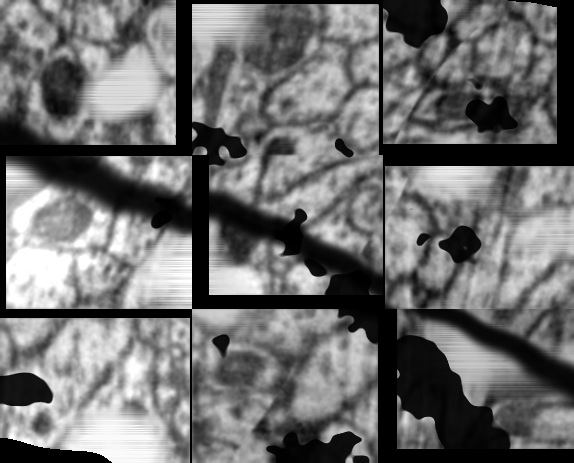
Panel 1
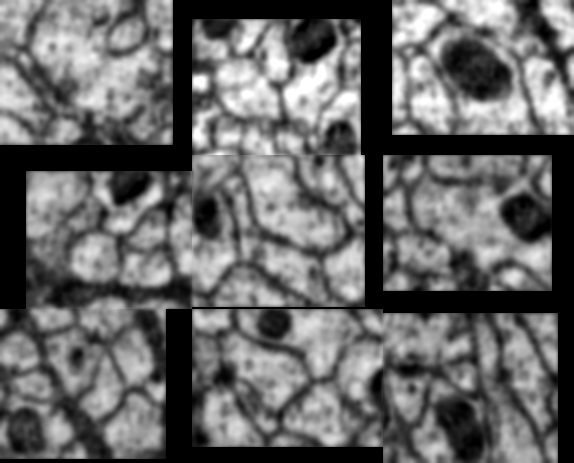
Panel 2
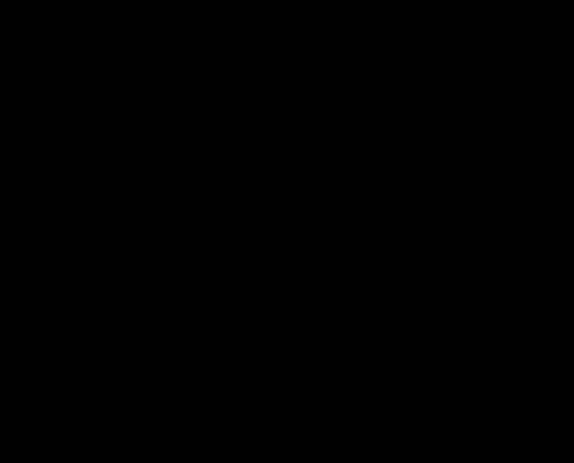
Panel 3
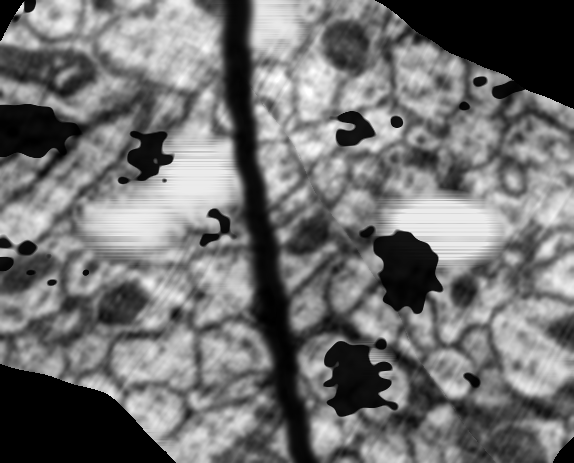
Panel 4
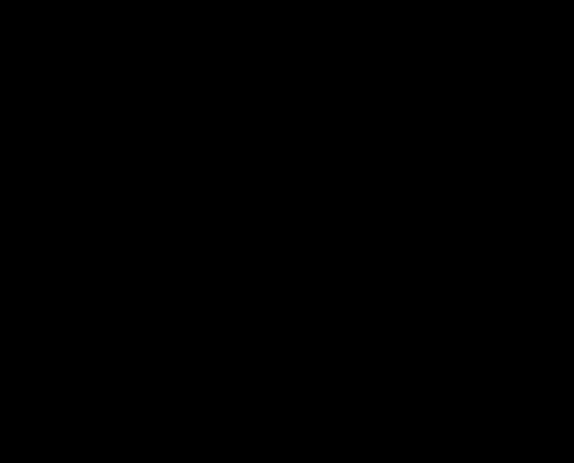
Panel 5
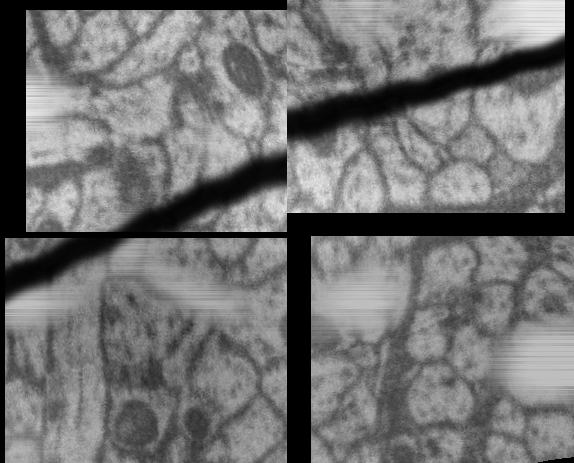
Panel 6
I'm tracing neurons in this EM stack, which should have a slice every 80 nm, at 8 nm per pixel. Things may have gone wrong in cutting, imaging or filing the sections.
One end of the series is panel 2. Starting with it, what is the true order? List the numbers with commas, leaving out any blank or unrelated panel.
2, 4, 6, 1

